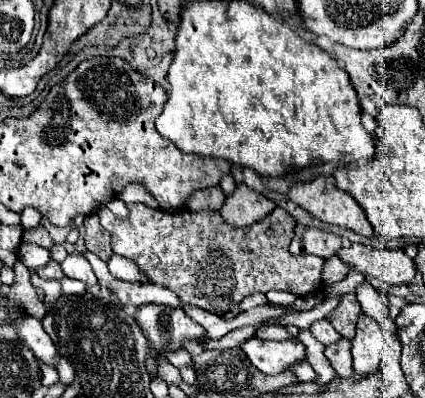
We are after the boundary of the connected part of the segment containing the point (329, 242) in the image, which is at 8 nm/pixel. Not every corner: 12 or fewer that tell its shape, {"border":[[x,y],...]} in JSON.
{"border":[[307,229],[293,237],[293,255],[329,259],[341,249],[335,233]]}

